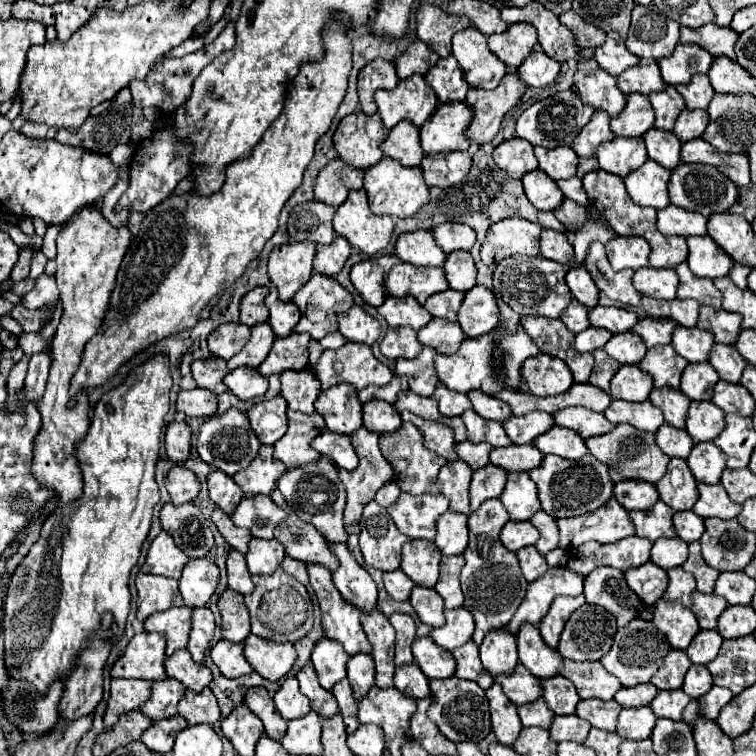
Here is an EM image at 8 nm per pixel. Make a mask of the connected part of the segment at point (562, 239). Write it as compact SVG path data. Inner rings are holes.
M542 229L542 239L540 239L540 253L546 259L552 259L560 265L574 265L574 249L568 243L566 235L560 231L552 229Z

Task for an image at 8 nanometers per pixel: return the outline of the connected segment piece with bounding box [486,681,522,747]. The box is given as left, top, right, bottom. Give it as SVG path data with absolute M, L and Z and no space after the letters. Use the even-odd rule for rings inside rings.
M498 681L486 691L488 701L490 701L490 715L492 715L492 729L496 739L502 745L514 745L514 741L520 737L522 723L516 711L516 705L504 695L502 687Z

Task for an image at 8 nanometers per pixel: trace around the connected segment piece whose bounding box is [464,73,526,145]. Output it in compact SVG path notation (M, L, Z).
M508 73L492 91L468 89L466 103L472 107L474 117L464 133L466 139L478 145L490 143L496 137L504 115L520 101L524 91L526 85L518 79L516 73Z

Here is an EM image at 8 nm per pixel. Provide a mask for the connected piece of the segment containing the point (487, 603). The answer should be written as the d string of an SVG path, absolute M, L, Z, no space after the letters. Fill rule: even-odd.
M500 499L484 501L470 517L468 517L468 531L470 543L464 551L466 565L460 573L460 585L464 591L464 607L474 615L476 631L474 643L480 645L488 631L496 631L508 625L514 611L522 603L526 595L528 581L524 579L516 553L508 551L500 541L500 529L510 521L504 505Z

